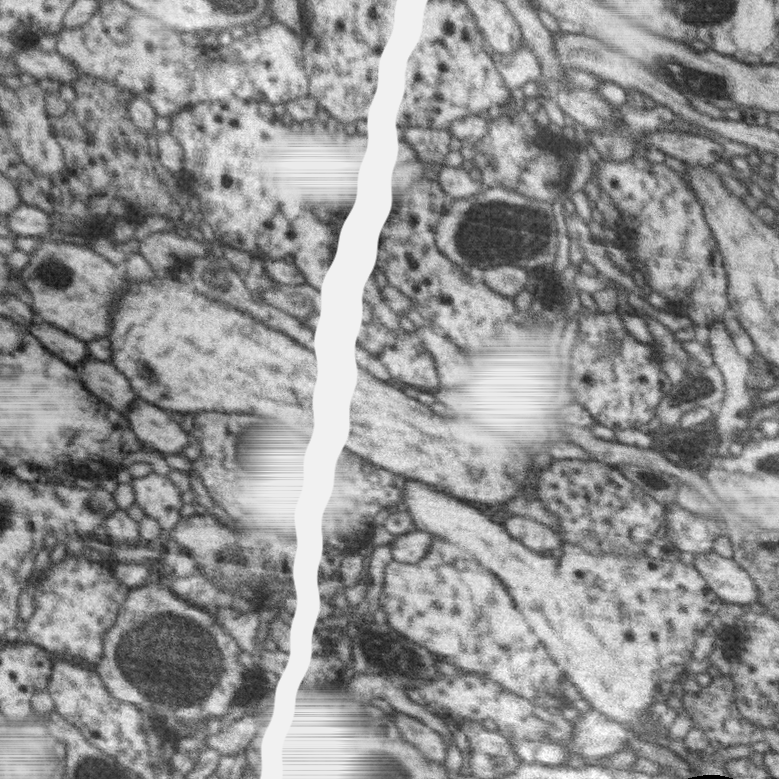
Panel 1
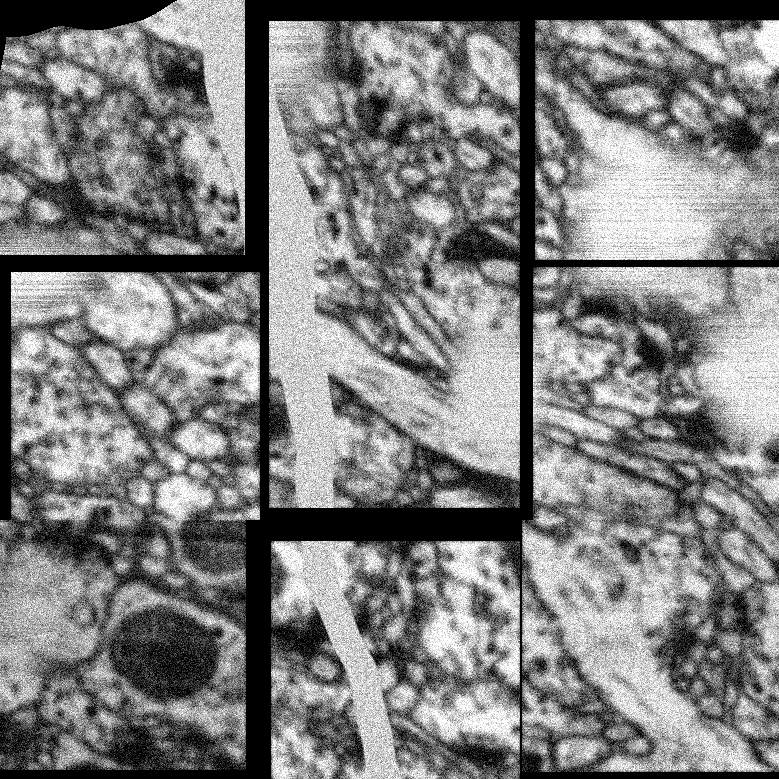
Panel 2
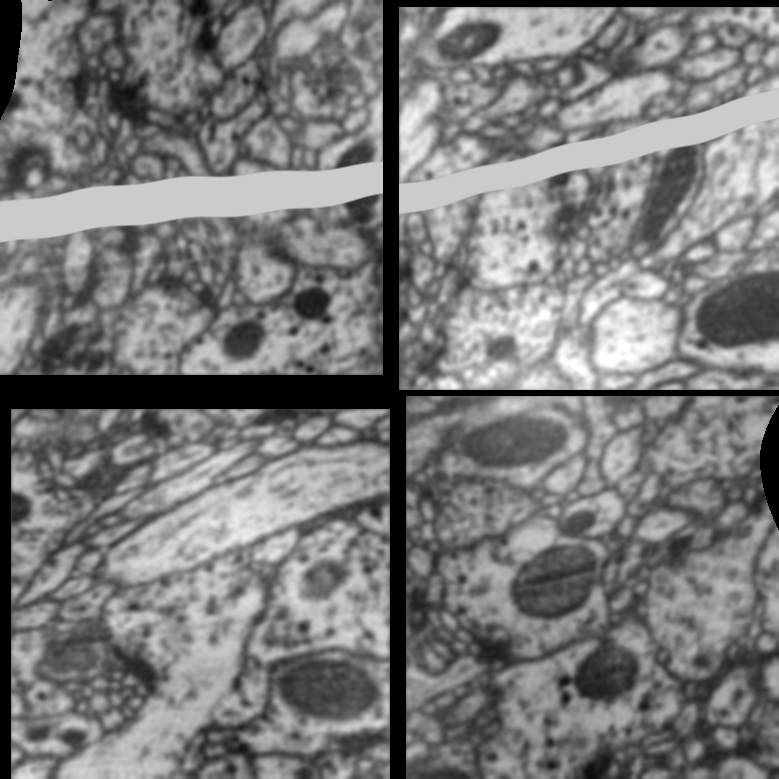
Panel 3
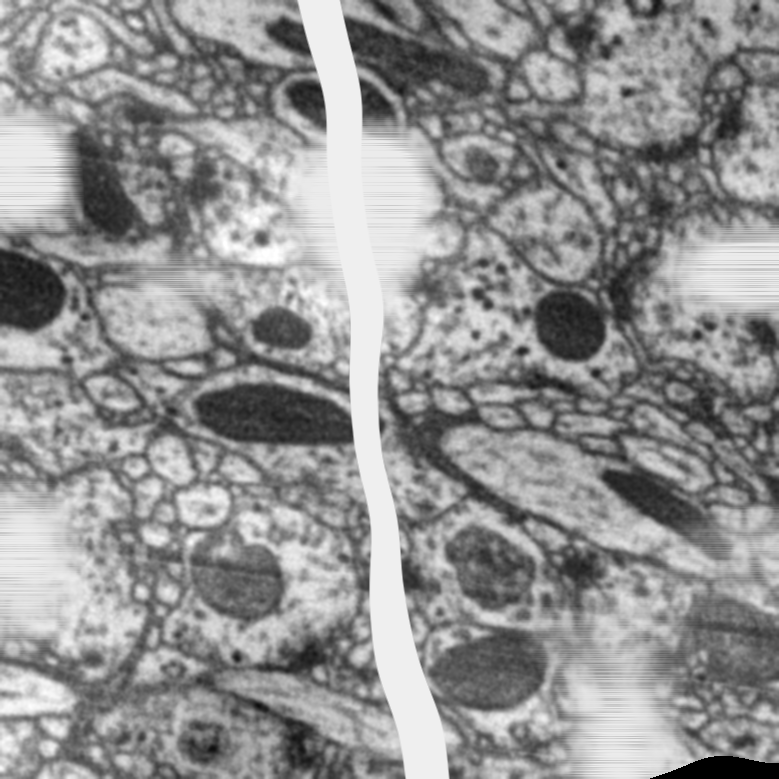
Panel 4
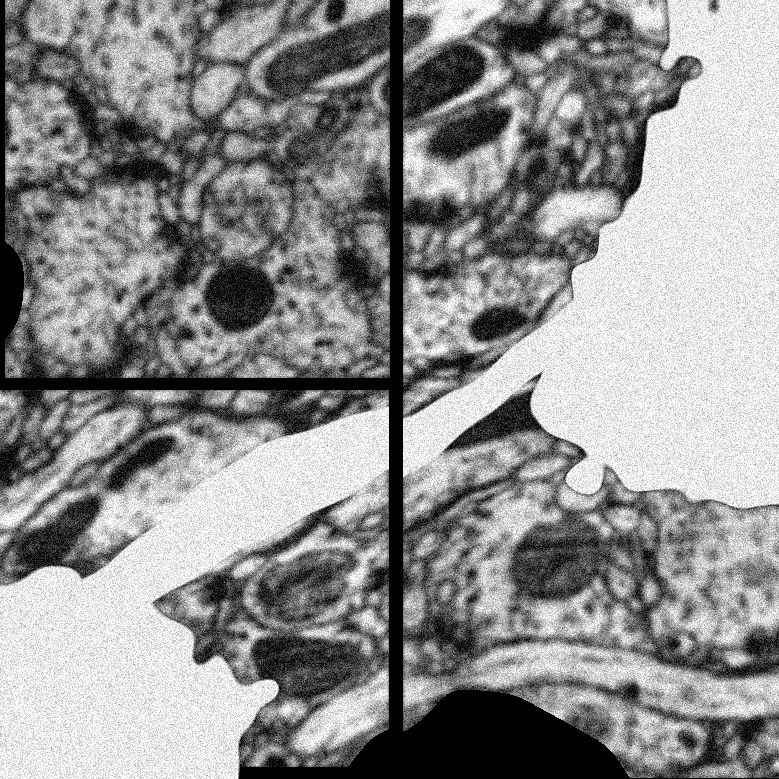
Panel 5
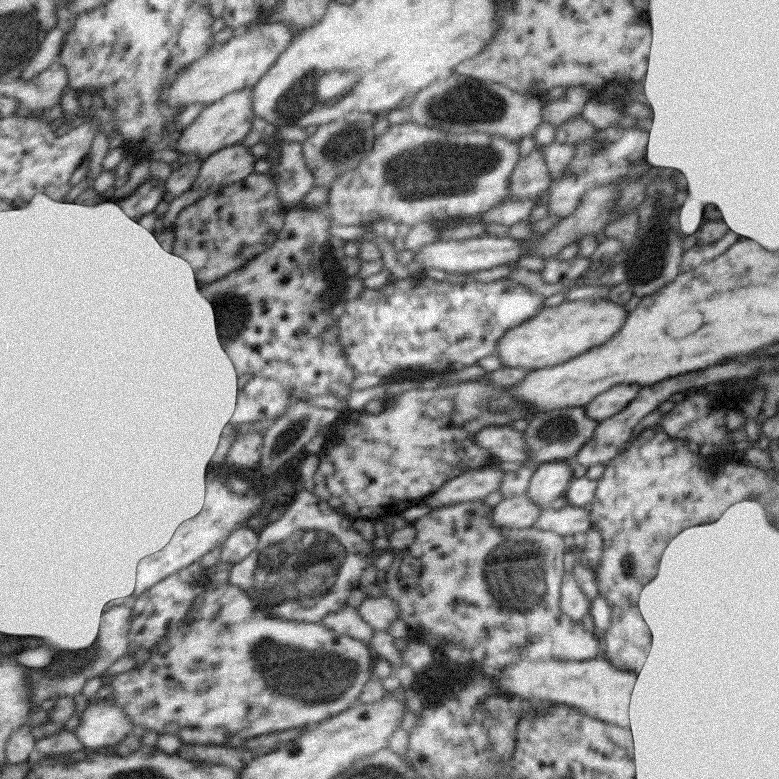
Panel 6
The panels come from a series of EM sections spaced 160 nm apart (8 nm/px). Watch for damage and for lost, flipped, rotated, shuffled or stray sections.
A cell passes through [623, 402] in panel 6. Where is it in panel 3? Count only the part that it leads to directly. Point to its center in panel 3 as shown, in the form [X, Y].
[666, 402]

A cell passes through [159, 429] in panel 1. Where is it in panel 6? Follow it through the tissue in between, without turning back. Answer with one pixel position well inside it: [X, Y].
[476, 485]

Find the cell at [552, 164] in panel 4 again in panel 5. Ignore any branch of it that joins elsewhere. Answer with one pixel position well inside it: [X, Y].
[192, 195]

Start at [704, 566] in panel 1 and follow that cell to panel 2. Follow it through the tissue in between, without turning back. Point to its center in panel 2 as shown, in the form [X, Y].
[733, 543]

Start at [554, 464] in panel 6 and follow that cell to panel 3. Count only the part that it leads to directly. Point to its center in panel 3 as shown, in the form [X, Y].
[622, 454]

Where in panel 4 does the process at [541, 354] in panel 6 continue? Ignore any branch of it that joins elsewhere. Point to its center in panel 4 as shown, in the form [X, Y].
[152, 320]

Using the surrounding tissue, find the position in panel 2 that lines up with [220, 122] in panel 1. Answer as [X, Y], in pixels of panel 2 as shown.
[198, 129]

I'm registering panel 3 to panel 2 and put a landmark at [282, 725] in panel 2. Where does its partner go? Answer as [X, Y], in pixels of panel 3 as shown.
[542, 710]

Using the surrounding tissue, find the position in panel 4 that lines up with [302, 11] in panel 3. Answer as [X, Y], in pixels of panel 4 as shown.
[456, 29]

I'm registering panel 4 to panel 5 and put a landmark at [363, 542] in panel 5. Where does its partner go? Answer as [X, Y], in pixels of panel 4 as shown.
[434, 524]

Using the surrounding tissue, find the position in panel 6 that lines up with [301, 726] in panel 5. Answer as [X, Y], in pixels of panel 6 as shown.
[303, 743]

